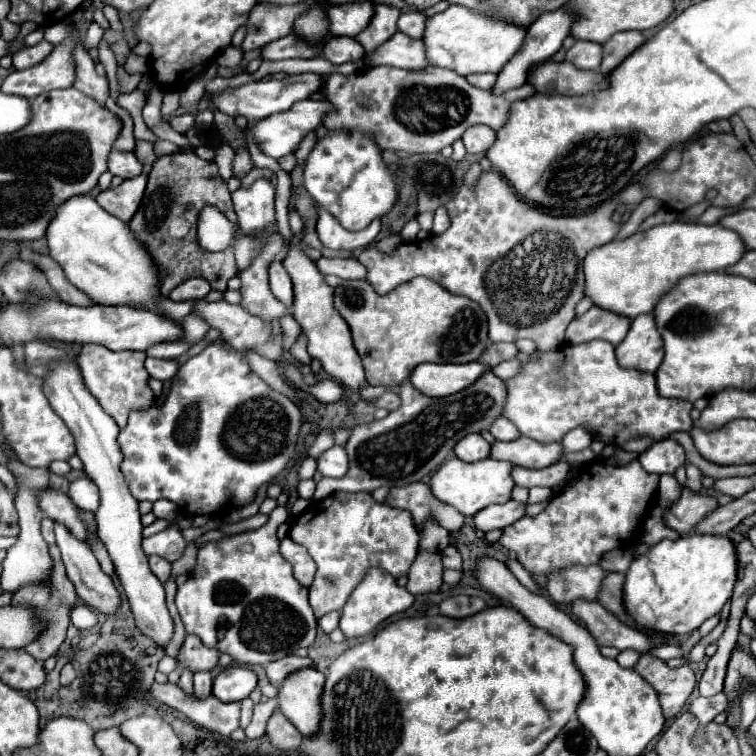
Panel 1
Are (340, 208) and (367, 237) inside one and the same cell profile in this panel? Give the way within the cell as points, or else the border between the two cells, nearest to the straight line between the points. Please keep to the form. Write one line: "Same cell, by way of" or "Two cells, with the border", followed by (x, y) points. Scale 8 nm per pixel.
Two cells, with the border (320, 207), (331, 213), (340, 222), (340, 225), (348, 231), (361, 231), (366, 229), (374, 219), (381, 218)

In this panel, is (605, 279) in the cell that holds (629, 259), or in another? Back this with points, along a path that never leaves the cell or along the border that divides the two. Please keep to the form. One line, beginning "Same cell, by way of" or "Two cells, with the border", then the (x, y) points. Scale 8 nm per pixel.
Same cell, by way of (620, 271)

